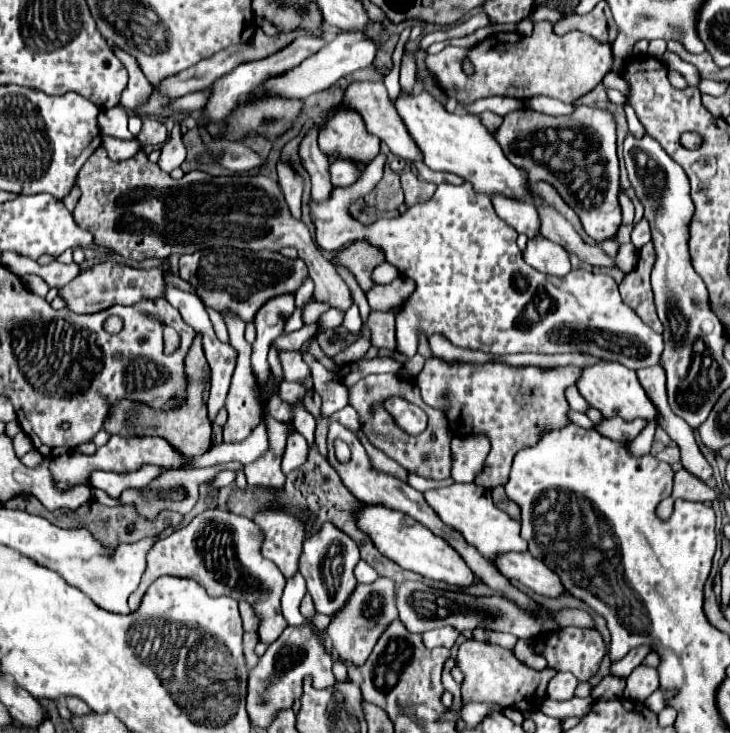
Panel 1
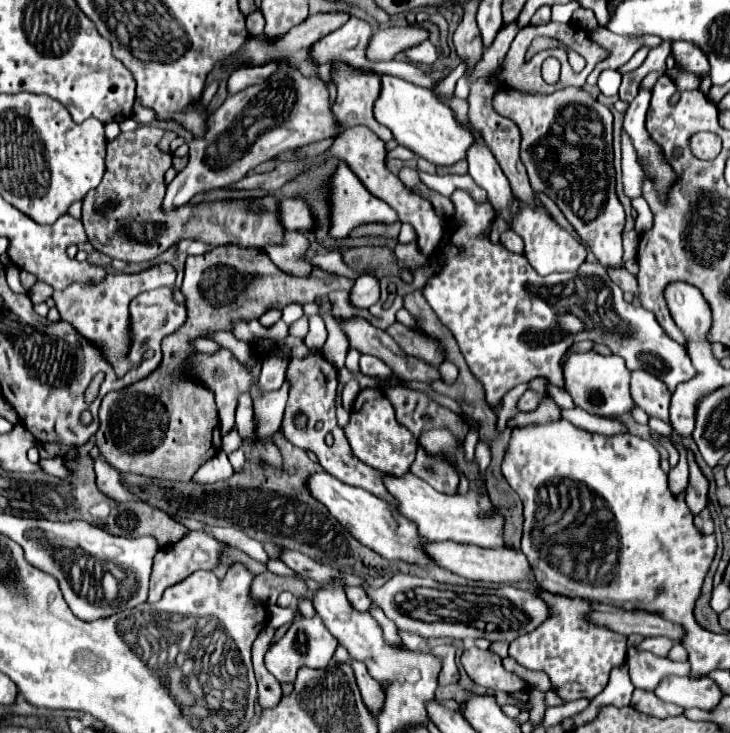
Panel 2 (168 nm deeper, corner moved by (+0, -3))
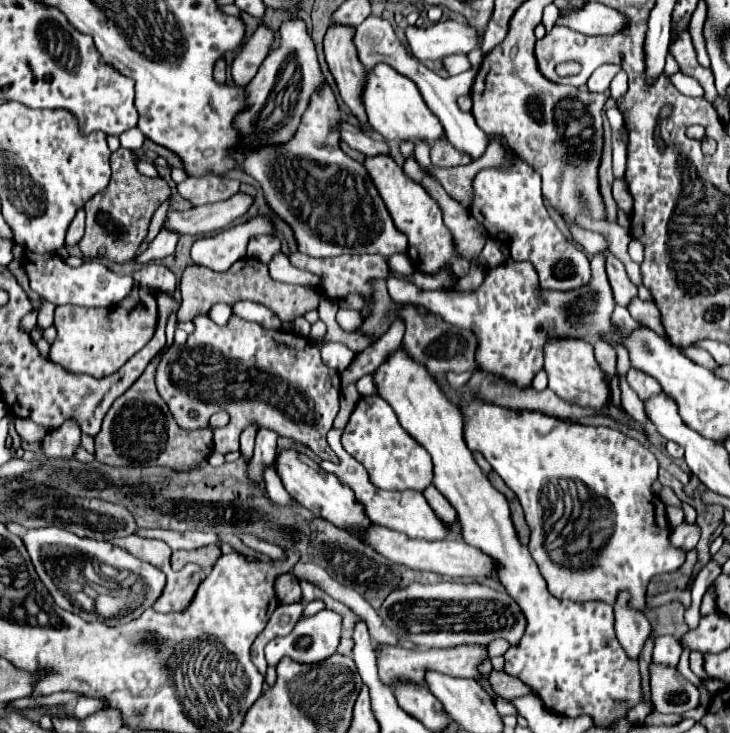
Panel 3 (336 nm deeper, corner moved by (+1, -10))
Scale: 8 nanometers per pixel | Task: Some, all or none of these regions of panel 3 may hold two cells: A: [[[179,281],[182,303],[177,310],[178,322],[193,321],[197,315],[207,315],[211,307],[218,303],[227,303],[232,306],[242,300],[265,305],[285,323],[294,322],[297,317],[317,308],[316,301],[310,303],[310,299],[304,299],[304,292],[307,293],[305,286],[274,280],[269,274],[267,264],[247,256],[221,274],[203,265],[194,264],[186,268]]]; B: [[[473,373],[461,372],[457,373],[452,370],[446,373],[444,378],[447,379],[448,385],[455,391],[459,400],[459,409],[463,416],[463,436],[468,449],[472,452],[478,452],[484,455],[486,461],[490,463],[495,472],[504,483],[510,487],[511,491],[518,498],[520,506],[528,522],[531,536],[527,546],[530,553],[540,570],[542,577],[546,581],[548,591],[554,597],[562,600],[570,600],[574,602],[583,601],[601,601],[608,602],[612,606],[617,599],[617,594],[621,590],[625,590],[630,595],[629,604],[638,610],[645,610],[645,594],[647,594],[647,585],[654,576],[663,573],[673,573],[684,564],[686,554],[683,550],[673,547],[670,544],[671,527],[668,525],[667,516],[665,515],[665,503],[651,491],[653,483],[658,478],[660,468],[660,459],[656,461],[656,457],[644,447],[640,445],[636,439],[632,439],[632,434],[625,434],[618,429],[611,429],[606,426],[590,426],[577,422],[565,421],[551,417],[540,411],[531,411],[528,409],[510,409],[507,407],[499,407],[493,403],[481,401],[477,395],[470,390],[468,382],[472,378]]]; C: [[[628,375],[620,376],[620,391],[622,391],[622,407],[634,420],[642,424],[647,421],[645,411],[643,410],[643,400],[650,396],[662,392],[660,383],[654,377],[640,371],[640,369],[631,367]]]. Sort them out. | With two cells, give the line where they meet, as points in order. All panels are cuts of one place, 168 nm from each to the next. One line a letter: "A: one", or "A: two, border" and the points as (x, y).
A: one
B: one
C: two, border (625, 376), (627, 384), (642, 400)

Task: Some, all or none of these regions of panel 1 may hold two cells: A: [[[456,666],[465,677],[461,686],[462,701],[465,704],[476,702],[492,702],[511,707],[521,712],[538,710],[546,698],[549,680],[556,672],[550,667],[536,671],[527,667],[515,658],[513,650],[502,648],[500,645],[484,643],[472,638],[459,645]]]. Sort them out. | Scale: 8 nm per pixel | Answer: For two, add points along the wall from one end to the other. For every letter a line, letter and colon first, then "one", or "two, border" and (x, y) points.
A: one

